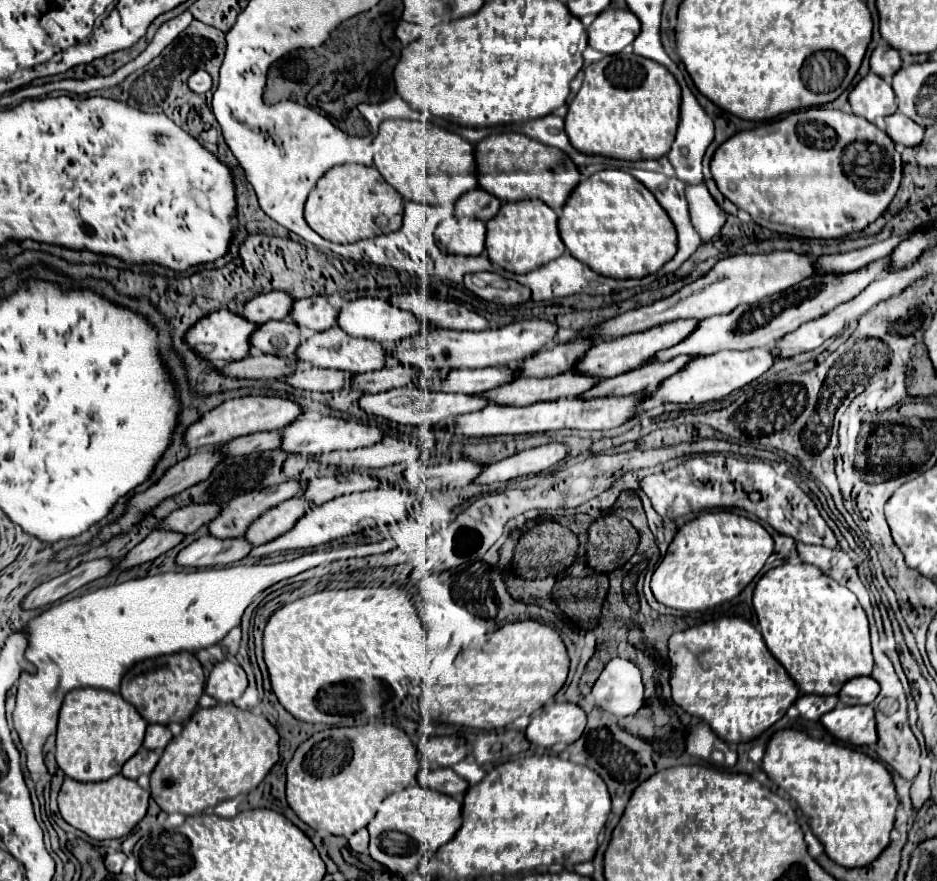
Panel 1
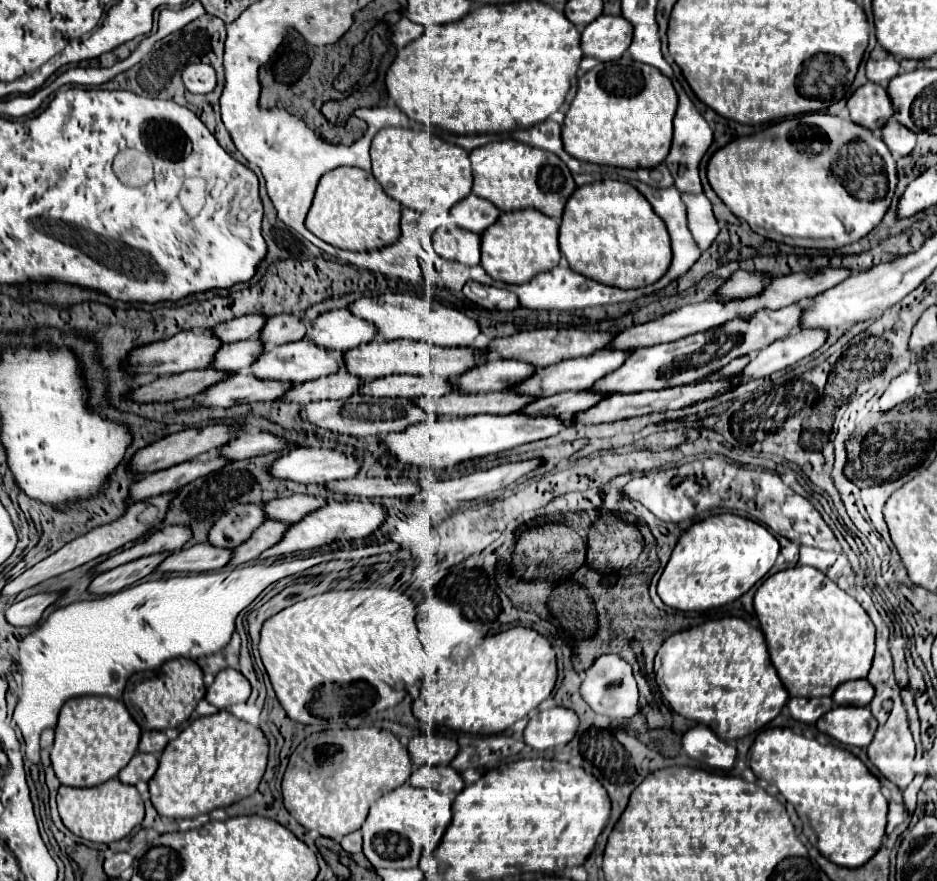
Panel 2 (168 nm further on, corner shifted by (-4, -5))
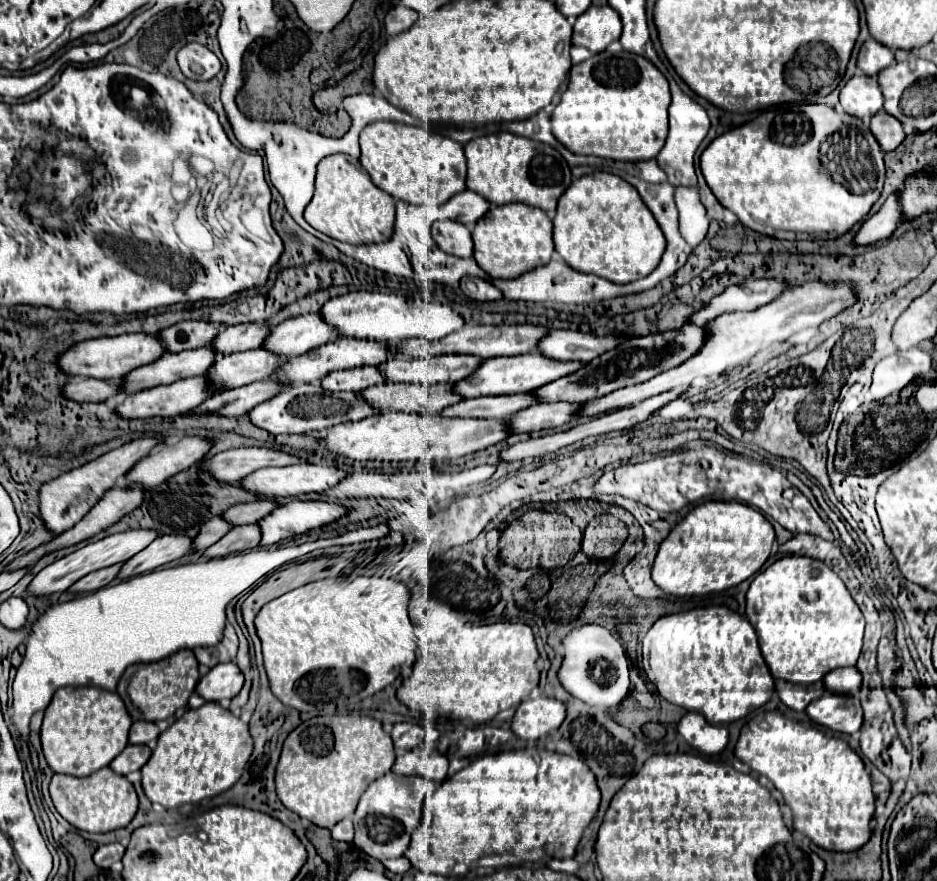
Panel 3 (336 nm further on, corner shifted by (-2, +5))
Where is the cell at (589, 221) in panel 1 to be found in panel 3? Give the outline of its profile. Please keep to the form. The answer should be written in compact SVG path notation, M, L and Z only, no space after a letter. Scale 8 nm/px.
M605 171L575 179L561 195L553 219L553 241L555 251L575 271L591 273L611 283L631 283L647 277L665 251L663 231L635 187Z

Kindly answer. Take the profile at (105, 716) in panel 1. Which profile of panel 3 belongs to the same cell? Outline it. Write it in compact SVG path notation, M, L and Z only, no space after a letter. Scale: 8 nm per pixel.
M61 687L45 709L41 725L43 755L55 773L87 777L123 751L129 727L131 717L117 693L95 687Z

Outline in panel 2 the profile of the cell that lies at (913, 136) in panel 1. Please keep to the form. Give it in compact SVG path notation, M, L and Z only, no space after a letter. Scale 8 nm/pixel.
M889 119L885 123L883 141L885 141L885 145L891 149L891 153L895 157L909 155L915 149L915 145L917 145L915 133L909 131L905 125L901 125L897 119Z

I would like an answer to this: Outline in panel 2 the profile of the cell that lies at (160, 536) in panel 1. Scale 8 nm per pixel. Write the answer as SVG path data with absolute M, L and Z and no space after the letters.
M155 553L155 555L147 555L147 557L139 557L135 561L123 563L115 569L109 569L105 573L99 573L93 583L89 585L91 593L97 595L105 595L105 593L115 593L121 591L133 583L137 583L139 579L143 579L145 575L149 575L151 571L157 569L157 565L161 565L165 561L165 557L169 557L171 553Z

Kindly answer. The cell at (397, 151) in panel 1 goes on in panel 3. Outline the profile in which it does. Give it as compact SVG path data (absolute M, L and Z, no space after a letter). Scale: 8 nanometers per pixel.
M377 121L367 125L359 135L361 165L371 181L387 191L393 199L413 205L441 205L465 189L465 155L463 145L449 137L393 121Z

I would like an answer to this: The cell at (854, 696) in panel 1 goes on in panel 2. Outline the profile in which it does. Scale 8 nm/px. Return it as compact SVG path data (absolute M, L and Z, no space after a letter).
M857 679L857 681L847 681L833 693L835 705L869 705L871 699L875 697L873 685L867 679Z

